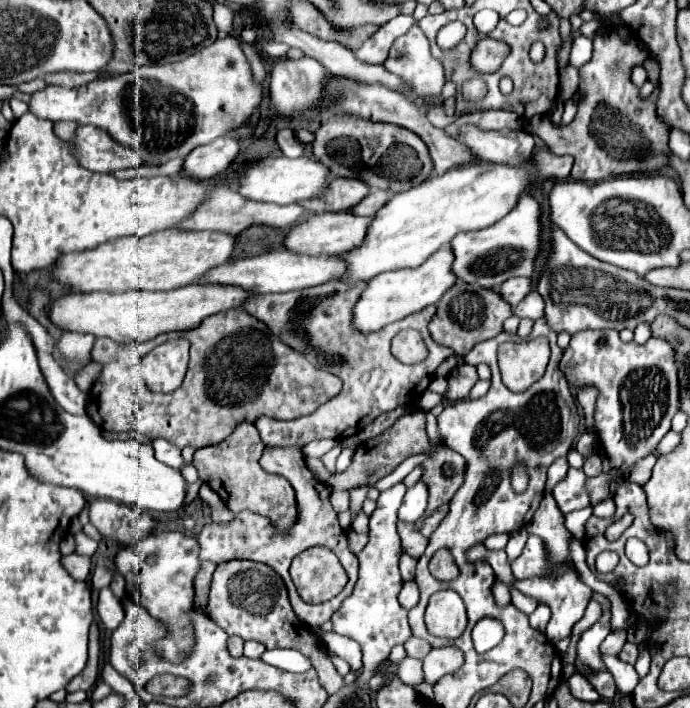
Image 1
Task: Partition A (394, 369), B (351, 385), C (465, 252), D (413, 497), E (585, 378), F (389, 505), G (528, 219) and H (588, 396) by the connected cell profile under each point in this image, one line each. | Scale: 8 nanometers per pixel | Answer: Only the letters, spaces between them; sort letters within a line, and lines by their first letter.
A B
C G
D
E
F
H

